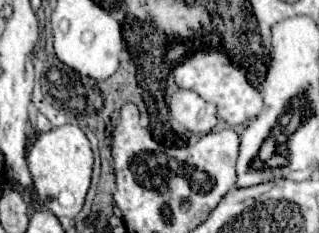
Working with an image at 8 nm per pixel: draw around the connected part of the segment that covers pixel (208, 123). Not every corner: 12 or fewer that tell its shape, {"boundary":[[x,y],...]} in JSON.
{"boundary":[[177,90],[169,110],[189,132],[217,126],[217,106],[191,90]]}

